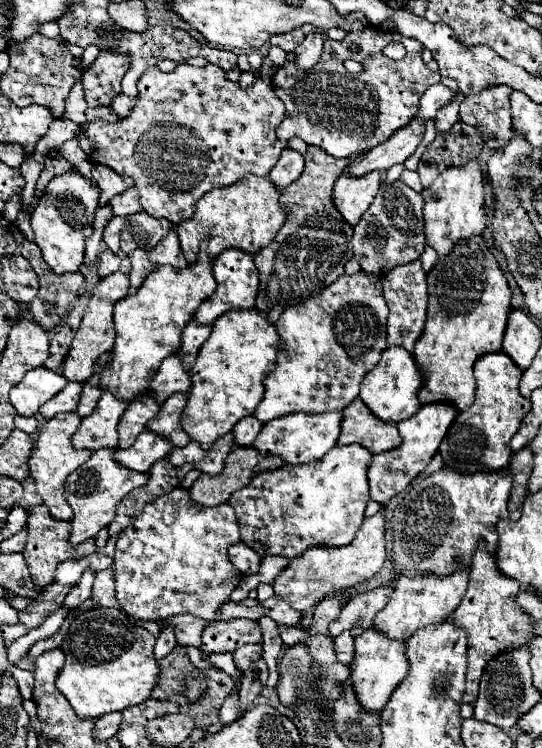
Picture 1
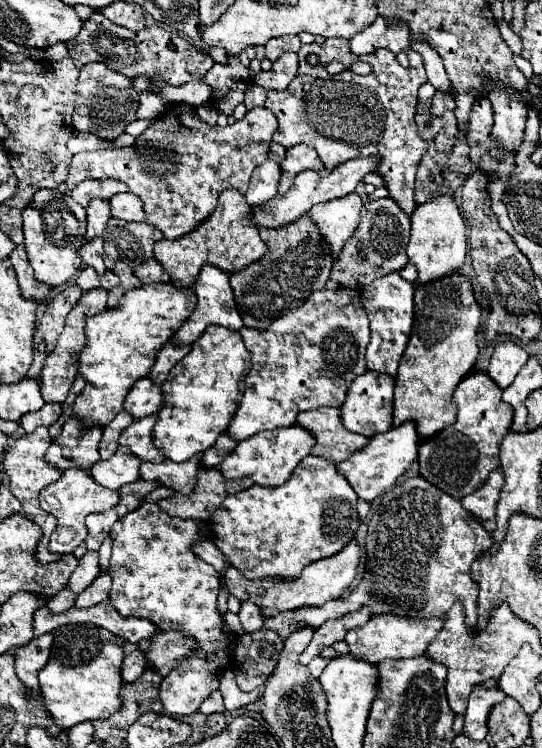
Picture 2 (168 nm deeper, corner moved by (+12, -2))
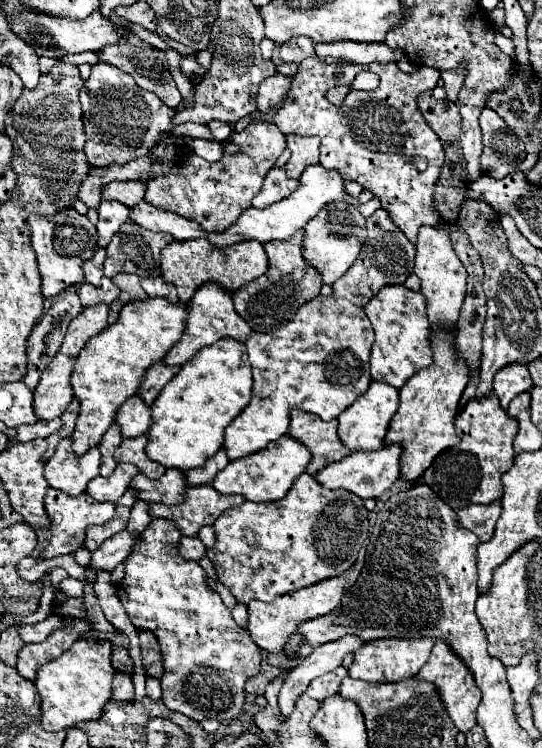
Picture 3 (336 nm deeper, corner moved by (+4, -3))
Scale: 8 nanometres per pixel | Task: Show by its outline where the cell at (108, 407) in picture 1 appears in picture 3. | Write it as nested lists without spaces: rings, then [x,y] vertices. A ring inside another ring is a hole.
[[[72,438],[60,440],[54,456],[46,462],[44,476],[52,488],[58,488],[70,496],[78,496],[86,490],[86,484],[100,472],[100,448],[90,448],[84,456],[72,452]]]

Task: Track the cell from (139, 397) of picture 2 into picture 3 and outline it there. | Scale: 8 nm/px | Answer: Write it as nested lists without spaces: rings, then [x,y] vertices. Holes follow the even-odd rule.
[[[134,394],[120,406],[116,422],[120,424],[124,438],[146,434],[152,426],[152,408],[144,404],[144,400],[140,400],[138,394]]]

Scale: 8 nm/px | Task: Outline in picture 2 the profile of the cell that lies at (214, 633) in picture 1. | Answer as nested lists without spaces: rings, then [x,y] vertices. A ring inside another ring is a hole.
[[[156,631],[146,649],[148,663],[164,677],[172,667],[176,667],[176,663],[180,663],[180,659],[184,659],[184,655],[188,655],[186,647],[190,645],[192,643],[184,643],[184,639],[180,639],[178,631]]]

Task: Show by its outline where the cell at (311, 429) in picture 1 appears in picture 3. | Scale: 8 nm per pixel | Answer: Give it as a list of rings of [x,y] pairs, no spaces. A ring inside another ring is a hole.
[[[284,434],[278,440],[270,442],[264,450],[228,462],[228,466],[214,478],[212,486],[222,494],[242,494],[246,496],[246,500],[254,500],[254,502],[280,500],[290,490],[292,482],[306,470],[308,462],[310,462],[308,448],[292,440],[292,436]]]

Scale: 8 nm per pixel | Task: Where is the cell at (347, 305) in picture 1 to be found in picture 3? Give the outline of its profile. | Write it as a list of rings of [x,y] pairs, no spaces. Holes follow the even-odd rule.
[[[316,296],[314,300],[302,304],[294,318],[284,324],[282,328],[274,332],[254,332],[246,340],[248,348],[248,358],[252,364],[252,374],[254,374],[254,390],[252,390],[252,400],[232,420],[232,424],[226,428],[224,436],[224,450],[230,460],[248,456],[256,450],[266,448],[268,442],[284,436],[288,432],[288,416],[292,408],[300,408],[304,412],[312,412],[320,416],[322,420],[332,420],[340,416],[360,394],[366,392],[370,384],[370,348],[374,342],[374,332],[368,316],[364,310],[348,300],[340,300],[334,296]]]

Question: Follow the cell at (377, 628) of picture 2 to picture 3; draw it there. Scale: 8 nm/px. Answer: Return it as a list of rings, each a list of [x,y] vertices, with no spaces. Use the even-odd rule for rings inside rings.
[[[384,638],[384,640],[370,640],[364,642],[354,652],[354,662],[348,668],[348,674],[358,680],[366,682],[398,682],[404,678],[414,676],[428,660],[432,646],[436,640],[432,638]]]

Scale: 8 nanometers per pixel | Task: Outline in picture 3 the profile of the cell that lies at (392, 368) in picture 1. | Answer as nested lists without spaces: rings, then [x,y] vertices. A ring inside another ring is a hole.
[[[370,382],[366,394],[358,396],[358,400],[338,416],[338,422],[340,422],[338,434],[340,434],[342,444],[350,450],[378,450],[378,448],[384,448],[384,436],[388,432],[390,420],[396,414],[396,410],[398,410],[398,390],[392,388],[390,384]]]

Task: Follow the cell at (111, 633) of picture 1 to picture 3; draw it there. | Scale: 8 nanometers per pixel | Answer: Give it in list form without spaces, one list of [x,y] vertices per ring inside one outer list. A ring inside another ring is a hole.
[[[78,638],[60,658],[40,666],[34,684],[42,698],[42,728],[48,732],[58,732],[74,728],[84,720],[98,720],[102,716],[104,704],[108,704],[112,698],[114,674],[112,644],[98,638]]]

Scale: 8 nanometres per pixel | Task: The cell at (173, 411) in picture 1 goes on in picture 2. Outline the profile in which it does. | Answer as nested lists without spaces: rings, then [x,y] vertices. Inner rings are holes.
[[[150,415],[148,419],[132,421],[124,433],[120,435],[118,443],[124,445],[132,455],[136,455],[142,461],[150,463],[162,463],[164,455],[160,455],[160,449],[152,447],[152,427],[156,423],[156,415]]]

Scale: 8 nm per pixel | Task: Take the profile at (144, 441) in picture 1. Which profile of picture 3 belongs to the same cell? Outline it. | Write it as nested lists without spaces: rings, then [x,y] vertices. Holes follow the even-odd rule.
[[[118,464],[116,470],[112,472],[112,476],[104,478],[104,476],[96,476],[94,480],[90,480],[86,492],[90,492],[90,496],[94,500],[108,500],[108,502],[118,502],[118,498],[128,490],[132,476],[136,476],[136,466],[134,464]]]

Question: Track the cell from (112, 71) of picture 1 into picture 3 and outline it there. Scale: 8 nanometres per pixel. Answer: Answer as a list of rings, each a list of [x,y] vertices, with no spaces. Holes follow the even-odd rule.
[[[94,64],[90,78],[80,88],[80,102],[86,124],[86,158],[90,166],[108,166],[112,162],[126,164],[152,150],[162,134],[172,132],[172,108],[162,104],[152,92],[144,92],[132,76],[110,64]]]

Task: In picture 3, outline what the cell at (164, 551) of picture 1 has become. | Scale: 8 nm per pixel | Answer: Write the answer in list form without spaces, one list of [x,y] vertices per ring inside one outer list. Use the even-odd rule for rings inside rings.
[[[152,518],[124,562],[126,576],[118,586],[118,598],[130,622],[154,632],[162,646],[162,702],[198,722],[204,718],[228,722],[242,712],[244,682],[258,674],[260,652],[246,628],[234,622],[220,594],[208,586],[204,568],[180,556],[180,538],[172,520]]]

